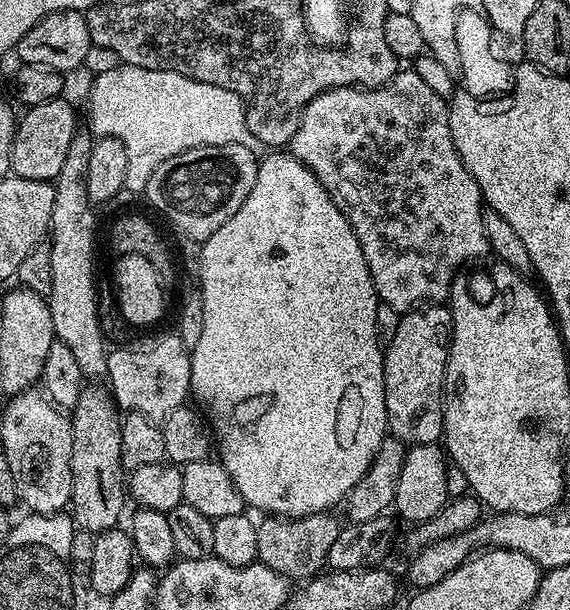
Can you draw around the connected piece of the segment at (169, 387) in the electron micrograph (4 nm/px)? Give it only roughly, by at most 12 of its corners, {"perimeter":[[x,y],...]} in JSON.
{"perimeter":[[170,334],[108,353],[118,409],[164,422],[190,399],[190,349]]}

